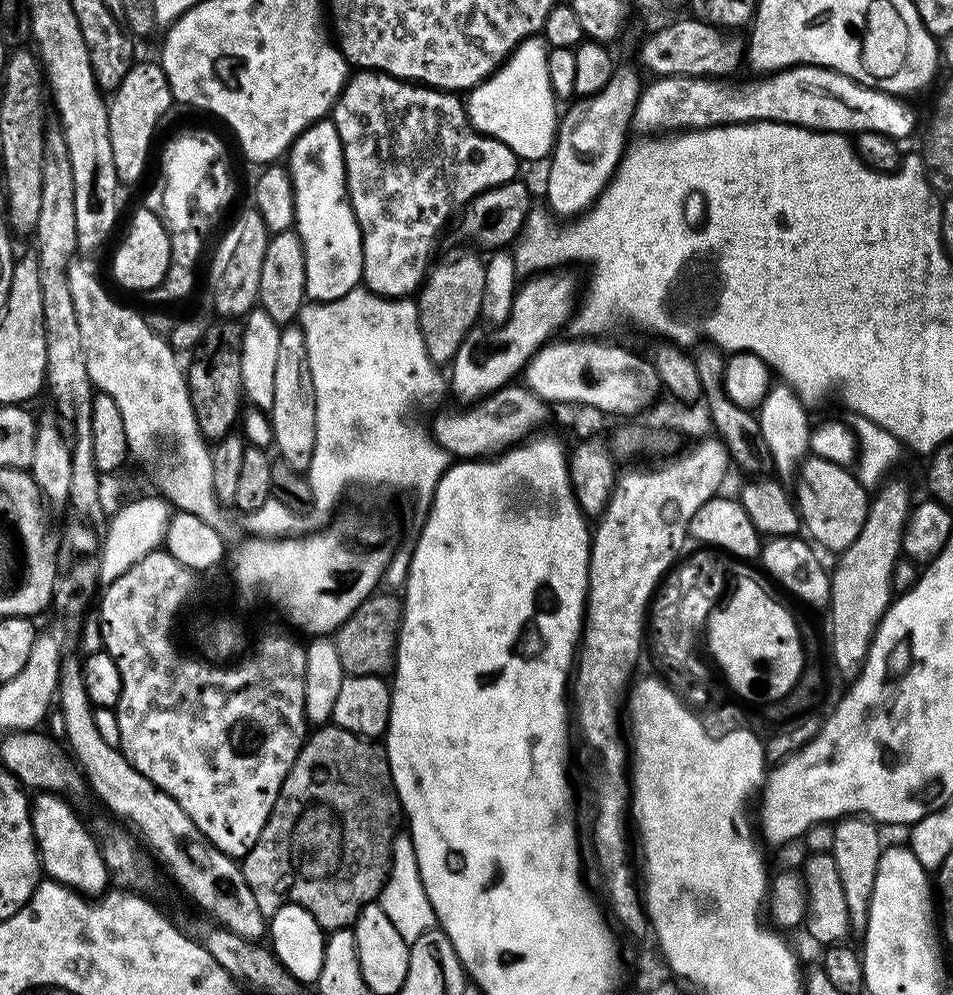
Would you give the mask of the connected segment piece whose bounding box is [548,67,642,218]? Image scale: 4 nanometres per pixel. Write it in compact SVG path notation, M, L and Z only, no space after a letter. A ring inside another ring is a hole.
M617 67L610 82L606 82L598 94L573 99L559 117L554 151L550 156L552 165L548 168L548 200L552 204L560 204L561 214L568 216L564 218L583 213L616 171L625 147L624 135L628 128L630 132L632 114L640 101L641 73L636 72Z

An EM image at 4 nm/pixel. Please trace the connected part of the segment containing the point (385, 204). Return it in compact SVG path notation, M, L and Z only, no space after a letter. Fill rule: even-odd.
M356 70L345 82L330 119L344 147L348 197L362 234L362 284L388 300L411 297L423 285L436 239L455 208L463 209L480 192L518 176L514 150L493 136L477 132L468 123L465 101L454 92L425 88L423 84L387 76L385 72Z

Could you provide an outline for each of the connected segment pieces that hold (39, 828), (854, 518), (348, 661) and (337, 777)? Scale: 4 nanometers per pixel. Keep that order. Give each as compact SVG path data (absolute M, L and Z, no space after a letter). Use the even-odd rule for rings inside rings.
M40 794L31 801L32 829L36 835L36 851L40 853L42 872L47 879L57 880L74 892L96 898L109 887L110 875L103 861L101 845L97 837L88 833L80 816L69 801L60 794ZM105 887L105 888L104 888ZM104 888L104 889L103 889Z
M809 455L807 459L799 465L795 473L796 494L794 490L794 503L796 511L800 513L803 527L808 528L808 532L824 548L829 548L834 554L841 554L851 546L858 534L861 534L863 524L867 520L868 507L870 503L869 489L864 488L859 483L857 477L842 464L835 464L829 460L824 460L820 456Z
M373 594L363 600L354 614L334 633L338 658L349 676L378 676L393 667L396 659L396 642L400 635L402 604L392 596Z
M331 722L317 727L307 737L304 747L290 766L280 787L278 798L270 810L270 818L266 826L262 826L262 834L258 834L258 842L254 842L252 849L242 858L244 881L246 886L250 886L250 894L254 894L254 902L258 902L258 910L266 918L271 918L282 905L297 904L311 914L314 922L318 922L318 926L324 929L325 933L337 932L340 928L352 928L360 911L379 897L384 889L384 883L388 881L388 871L392 868L392 840L396 837L398 831L396 823L399 820L401 823L402 809L392 781L392 767L388 761L385 745L366 736L355 736L350 730L342 730Z

